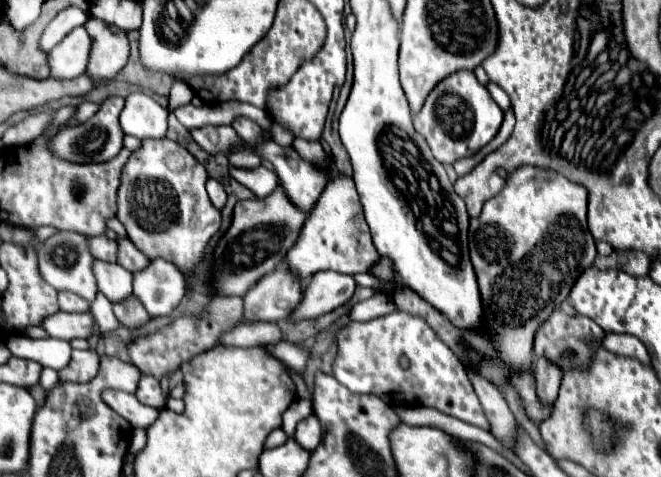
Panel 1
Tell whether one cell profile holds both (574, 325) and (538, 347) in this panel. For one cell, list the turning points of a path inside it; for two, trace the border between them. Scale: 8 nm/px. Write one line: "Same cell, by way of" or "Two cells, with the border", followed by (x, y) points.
Same cell, by way of (570, 329)

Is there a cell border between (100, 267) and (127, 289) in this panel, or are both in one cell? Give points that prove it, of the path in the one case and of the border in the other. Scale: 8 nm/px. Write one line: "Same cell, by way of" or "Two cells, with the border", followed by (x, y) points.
Same cell, by way of (111, 289)

